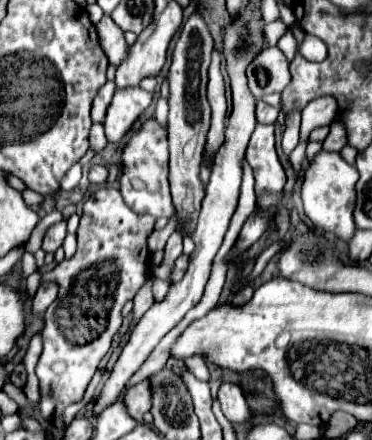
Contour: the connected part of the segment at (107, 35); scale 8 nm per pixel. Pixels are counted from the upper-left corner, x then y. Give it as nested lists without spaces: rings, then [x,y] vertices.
[[[102,16],[102,20],[96,24],[96,28],[100,28],[100,44],[104,54],[108,56],[110,64],[118,66],[124,58],[126,58],[126,40],[124,40],[124,32],[114,24],[114,20],[110,16]]]

